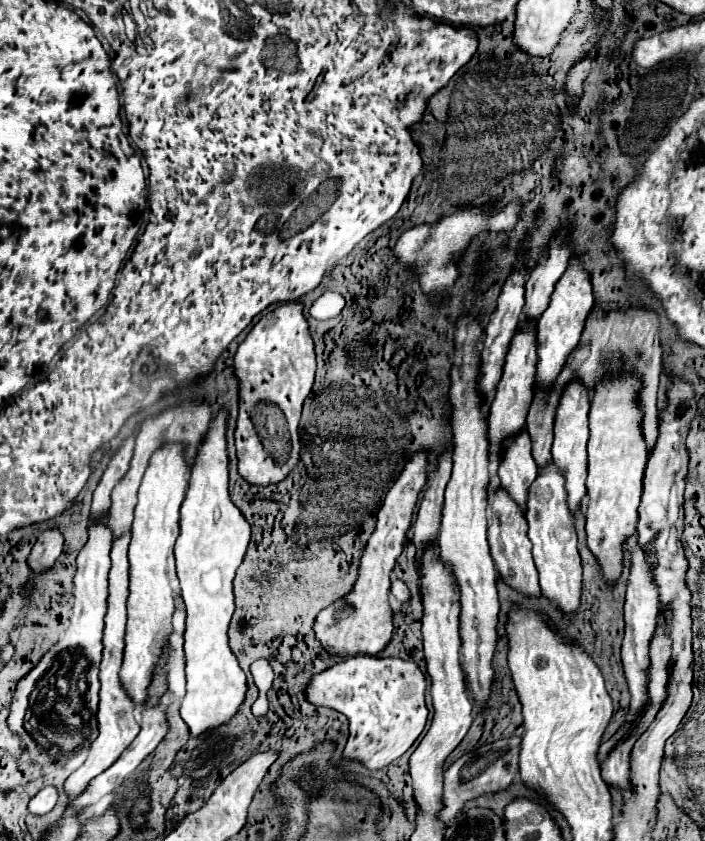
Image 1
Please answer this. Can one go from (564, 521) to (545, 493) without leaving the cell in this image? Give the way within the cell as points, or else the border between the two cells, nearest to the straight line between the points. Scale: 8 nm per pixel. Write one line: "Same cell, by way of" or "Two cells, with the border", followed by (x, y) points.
Same cell, by way of (545, 511)

